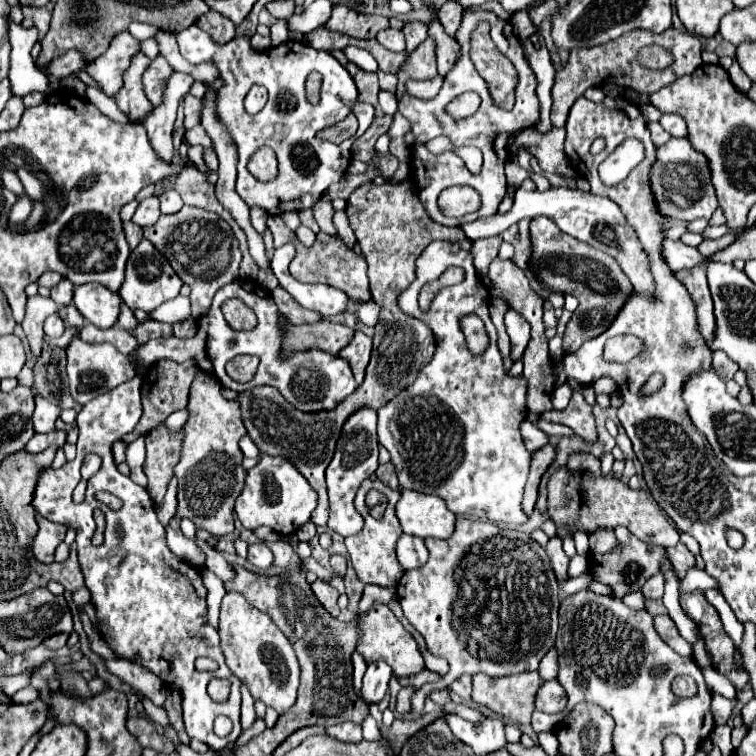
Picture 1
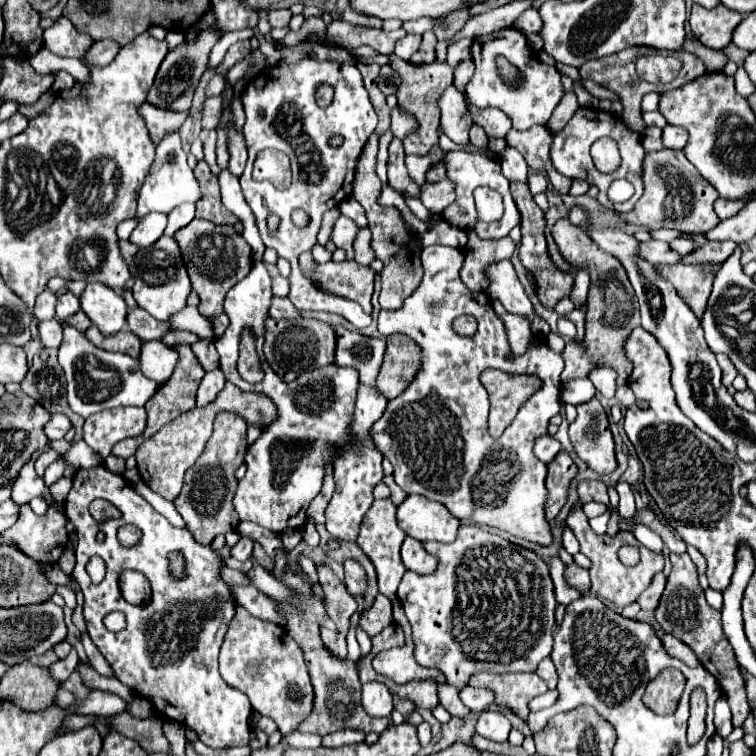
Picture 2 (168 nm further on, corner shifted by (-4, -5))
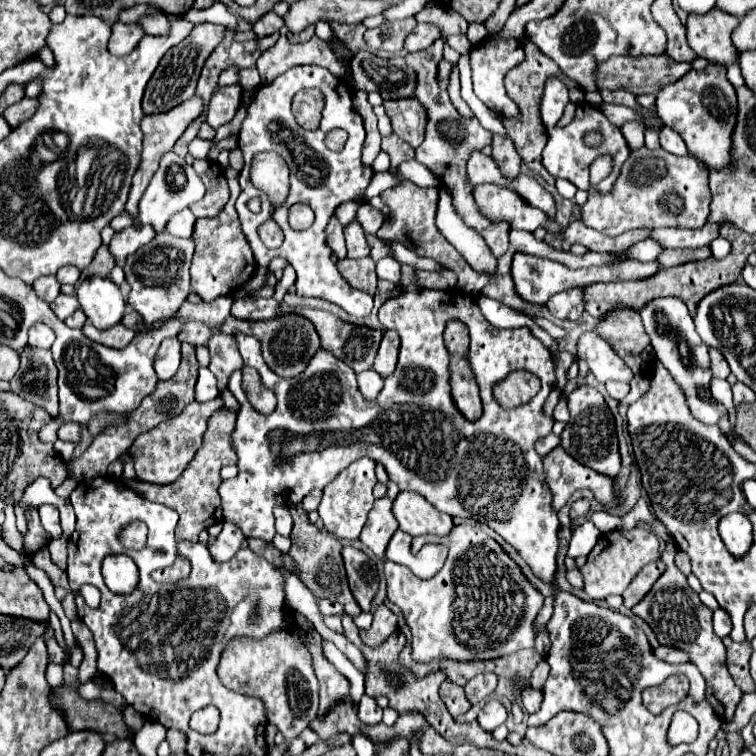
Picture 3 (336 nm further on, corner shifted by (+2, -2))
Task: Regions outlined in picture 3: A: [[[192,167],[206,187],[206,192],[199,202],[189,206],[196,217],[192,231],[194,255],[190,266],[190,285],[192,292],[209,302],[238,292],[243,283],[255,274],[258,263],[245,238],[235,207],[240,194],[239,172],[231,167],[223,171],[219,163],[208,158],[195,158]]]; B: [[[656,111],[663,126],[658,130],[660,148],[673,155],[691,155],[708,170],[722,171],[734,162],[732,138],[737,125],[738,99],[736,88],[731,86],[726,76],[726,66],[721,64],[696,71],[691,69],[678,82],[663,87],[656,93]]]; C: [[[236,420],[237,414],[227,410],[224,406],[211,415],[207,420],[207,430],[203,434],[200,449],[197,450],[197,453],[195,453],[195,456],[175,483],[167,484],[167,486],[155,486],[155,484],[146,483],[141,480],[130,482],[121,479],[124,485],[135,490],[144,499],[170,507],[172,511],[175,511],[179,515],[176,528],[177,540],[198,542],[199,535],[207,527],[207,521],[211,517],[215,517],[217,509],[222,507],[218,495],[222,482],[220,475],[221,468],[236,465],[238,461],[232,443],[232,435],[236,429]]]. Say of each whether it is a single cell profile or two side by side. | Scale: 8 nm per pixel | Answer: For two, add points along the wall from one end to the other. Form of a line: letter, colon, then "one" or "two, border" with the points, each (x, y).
A: two, border (224, 171), (229, 189), (229, 198), (225, 206), (213, 217), (196, 218)
B: two, border (663, 125), (668, 126), (681, 137), (688, 153)
C: one

